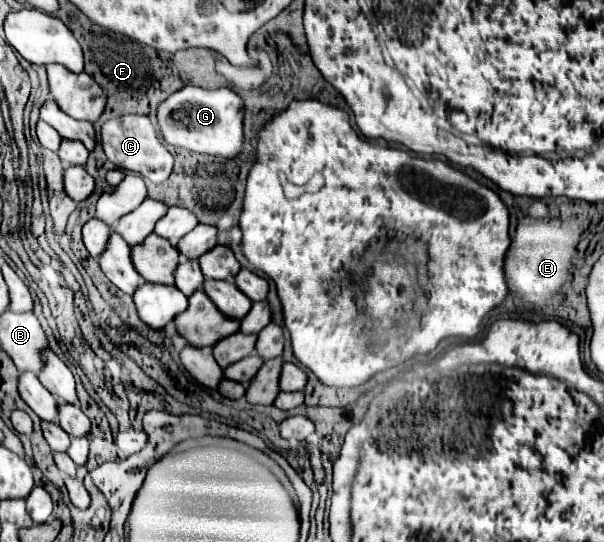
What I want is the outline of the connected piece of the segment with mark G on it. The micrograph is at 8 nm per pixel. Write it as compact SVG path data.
M183 86L157 106L157 124L167 144L187 148L199 154L233 158L241 152L243 144L243 102L229 90L205 90L197 86Z

